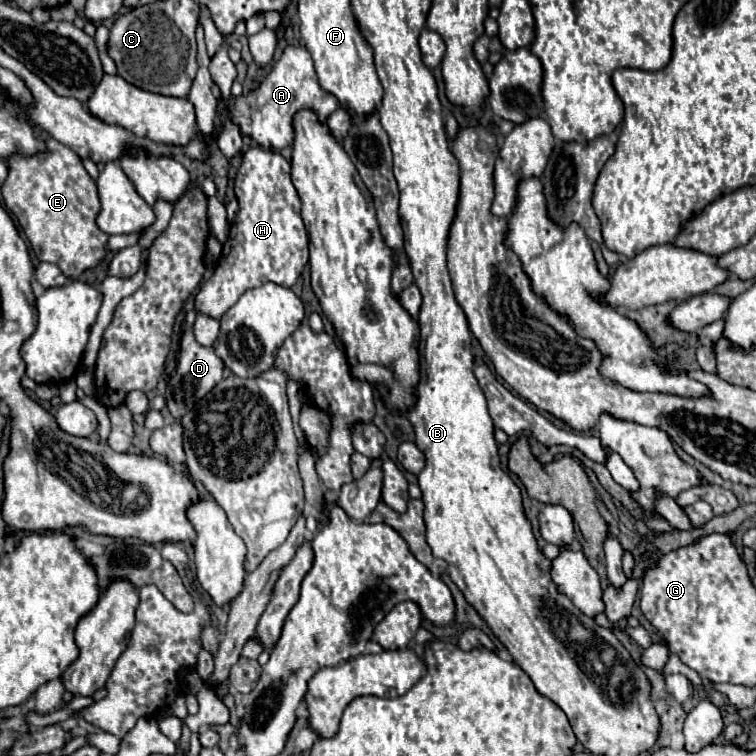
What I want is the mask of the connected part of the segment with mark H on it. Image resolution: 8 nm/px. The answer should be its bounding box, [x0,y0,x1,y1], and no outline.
[195,146,309,318]

